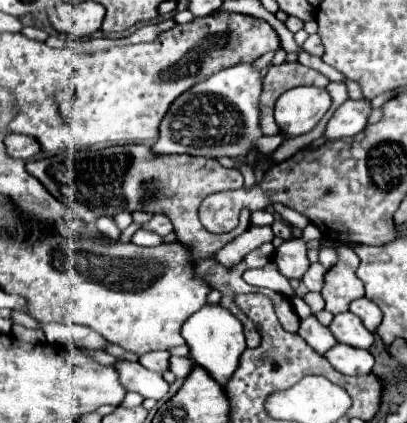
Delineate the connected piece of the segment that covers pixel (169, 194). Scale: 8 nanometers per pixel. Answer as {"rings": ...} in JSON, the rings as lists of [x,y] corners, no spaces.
{"rings":[[[128,144],[128,146],[110,146],[102,150],[82,150],[82,152],[70,152],[70,154],[58,154],[52,158],[32,160],[30,162],[30,174],[36,176],[42,186],[62,204],[66,204],[78,218],[84,222],[96,222],[100,216],[114,216],[118,212],[154,212],[154,214],[166,214],[170,216],[174,224],[174,232],[178,234],[178,240],[194,250],[194,260],[198,272],[212,284],[212,288],[224,292],[222,306],[228,308],[242,324],[246,332],[248,348],[256,348],[260,344],[260,334],[254,326],[254,322],[234,304],[234,296],[242,292],[262,292],[268,298],[272,298],[276,316],[286,332],[298,332],[300,318],[296,316],[292,302],[288,296],[278,294],[268,288],[256,288],[244,282],[242,274],[248,268],[262,268],[268,264],[274,256],[274,246],[264,244],[258,248],[258,252],[250,252],[238,268],[224,268],[212,260],[214,252],[220,250],[224,244],[240,236],[250,226],[250,210],[244,212],[244,218],[240,218],[240,224],[236,230],[228,234],[212,234],[208,232],[200,220],[198,220],[198,208],[206,196],[220,190],[236,190],[244,186],[244,178],[236,168],[224,168],[216,160],[210,160],[206,156],[154,156],[152,150],[144,144]]]}

